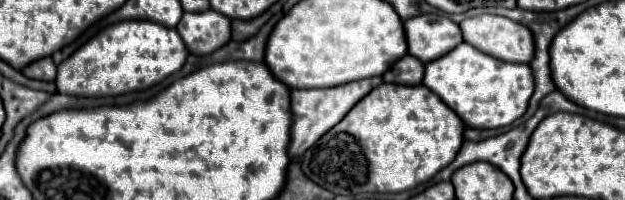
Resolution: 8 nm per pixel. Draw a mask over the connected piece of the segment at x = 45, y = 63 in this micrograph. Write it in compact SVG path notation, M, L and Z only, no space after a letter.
M45 57L45 59L39 59L35 63L31 63L29 67L23 69L23 75L29 77L29 79L37 79L37 81L53 81L55 79L55 63L51 57Z

